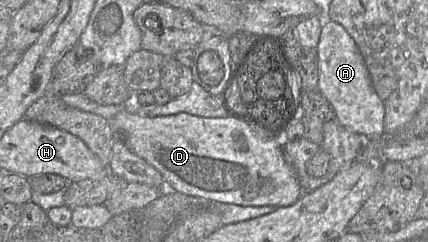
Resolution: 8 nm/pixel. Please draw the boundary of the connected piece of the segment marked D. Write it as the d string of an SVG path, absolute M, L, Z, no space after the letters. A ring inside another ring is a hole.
M120 110L109 125L128 148L153 166L171 191L241 206L293 205L303 195L296 172L286 160L282 139L265 135L254 123L230 115L206 118L189 113L145 117Z

